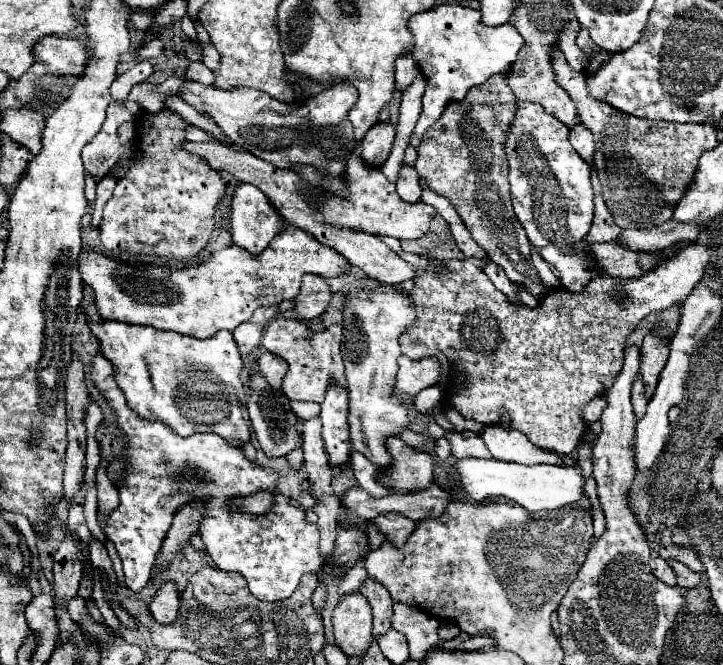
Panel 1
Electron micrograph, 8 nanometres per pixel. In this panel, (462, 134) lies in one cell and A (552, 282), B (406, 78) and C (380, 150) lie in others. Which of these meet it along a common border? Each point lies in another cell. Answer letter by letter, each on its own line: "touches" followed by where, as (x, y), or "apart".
A: touches (536, 269)
B: apart
C: apart

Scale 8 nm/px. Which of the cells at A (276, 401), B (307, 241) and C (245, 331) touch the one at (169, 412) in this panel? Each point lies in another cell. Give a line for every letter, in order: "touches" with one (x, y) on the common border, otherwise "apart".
A: touches (244, 400)
B: touches (157, 327)
C: touches (238, 349)

